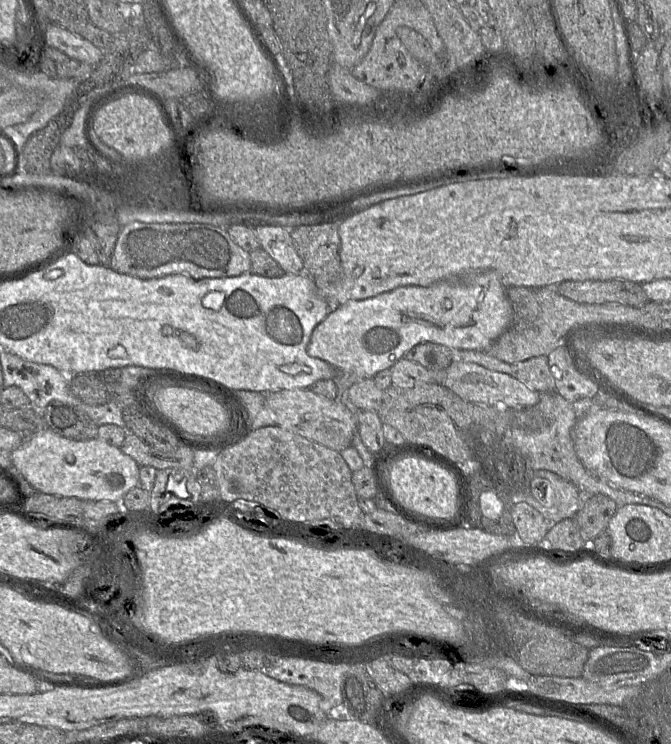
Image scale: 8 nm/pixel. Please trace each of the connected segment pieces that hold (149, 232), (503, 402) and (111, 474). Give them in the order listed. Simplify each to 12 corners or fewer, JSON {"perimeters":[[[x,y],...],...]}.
{"perimeters":[[[204,223],[124,224],[110,268],[236,277],[250,253]],[[456,360],[437,383],[467,402],[522,410],[541,394],[516,378]],[[27,434],[12,463],[37,492],[121,503],[140,465],[99,438]]]}

